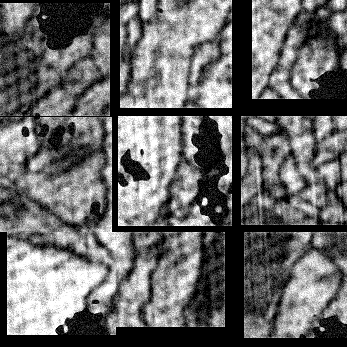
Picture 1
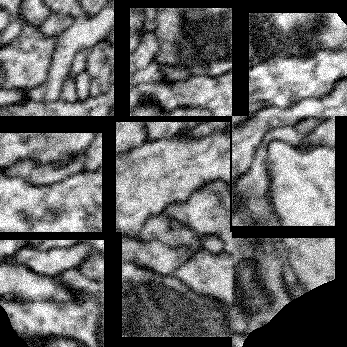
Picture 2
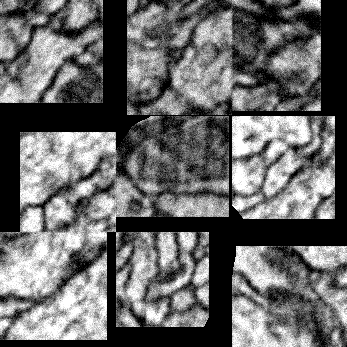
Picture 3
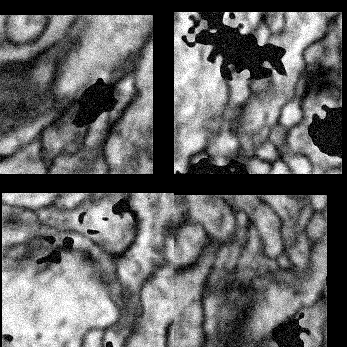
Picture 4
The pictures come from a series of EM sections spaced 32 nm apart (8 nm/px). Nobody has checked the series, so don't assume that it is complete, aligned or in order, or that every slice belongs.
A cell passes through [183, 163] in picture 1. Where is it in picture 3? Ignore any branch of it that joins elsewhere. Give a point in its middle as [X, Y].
[79, 11]

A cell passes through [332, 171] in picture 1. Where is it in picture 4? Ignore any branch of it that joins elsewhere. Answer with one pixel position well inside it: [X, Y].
[317, 223]

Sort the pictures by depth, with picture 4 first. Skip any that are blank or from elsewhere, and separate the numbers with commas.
4, 3, 2, 1

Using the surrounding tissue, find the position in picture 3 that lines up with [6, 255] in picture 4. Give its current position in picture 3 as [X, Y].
[261, 291]

